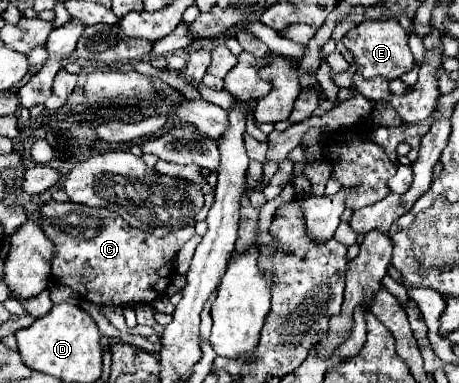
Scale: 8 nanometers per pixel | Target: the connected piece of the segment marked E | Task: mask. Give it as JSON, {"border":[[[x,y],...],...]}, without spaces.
{"border":[[[381,19],[381,21],[363,21],[355,29],[351,29],[343,37],[343,45],[355,55],[355,65],[357,73],[363,79],[371,77],[383,77],[387,81],[399,79],[403,73],[411,71],[415,65],[413,53],[407,45],[409,41],[409,31],[405,31],[397,19]]]}

